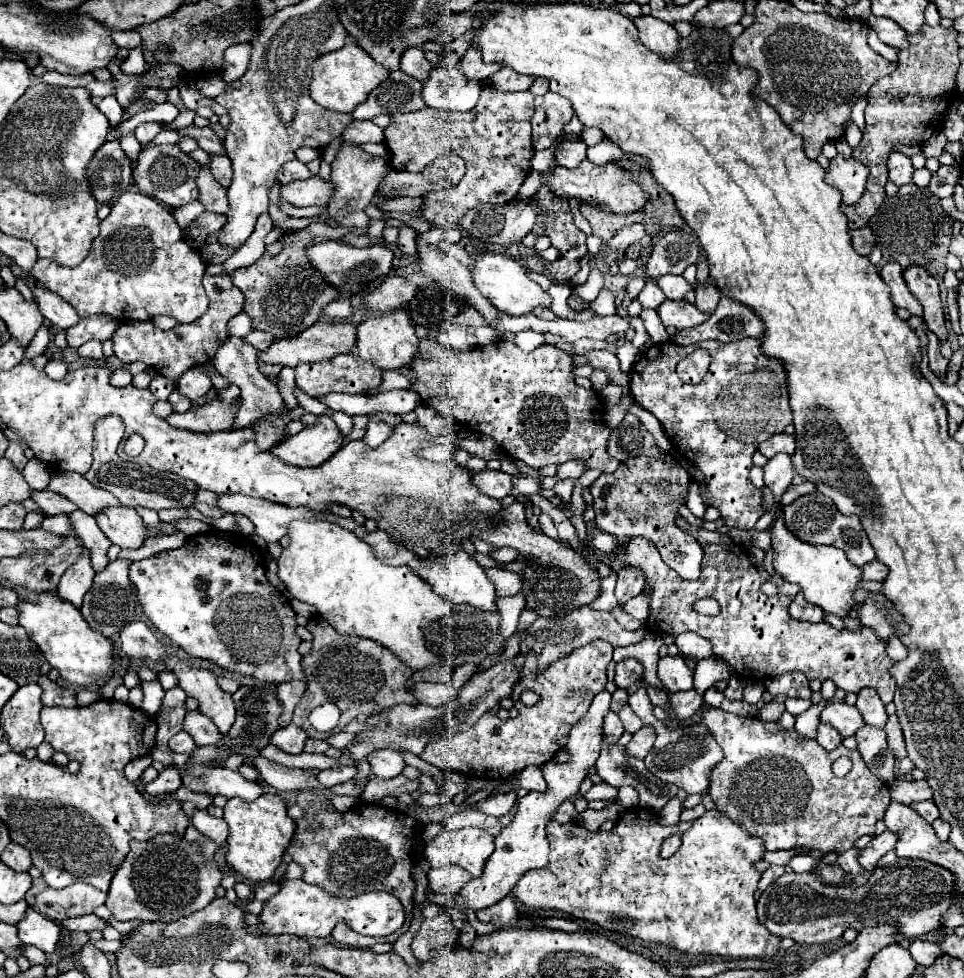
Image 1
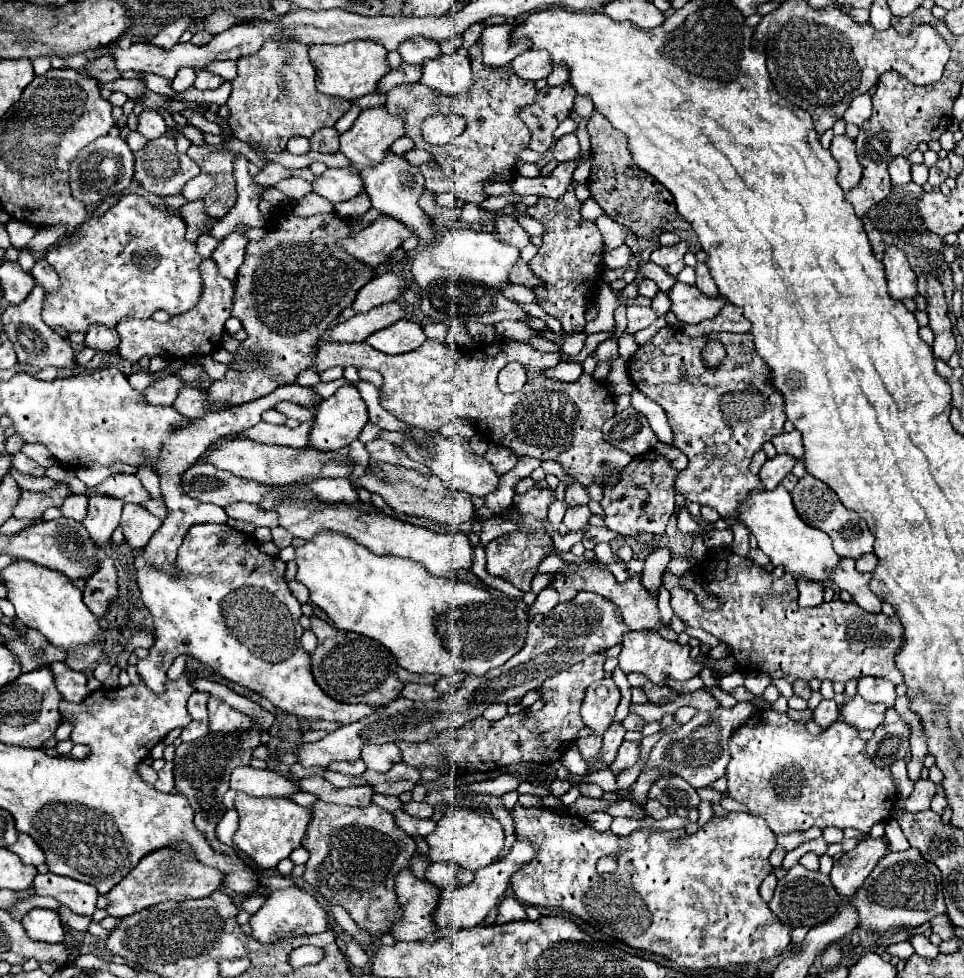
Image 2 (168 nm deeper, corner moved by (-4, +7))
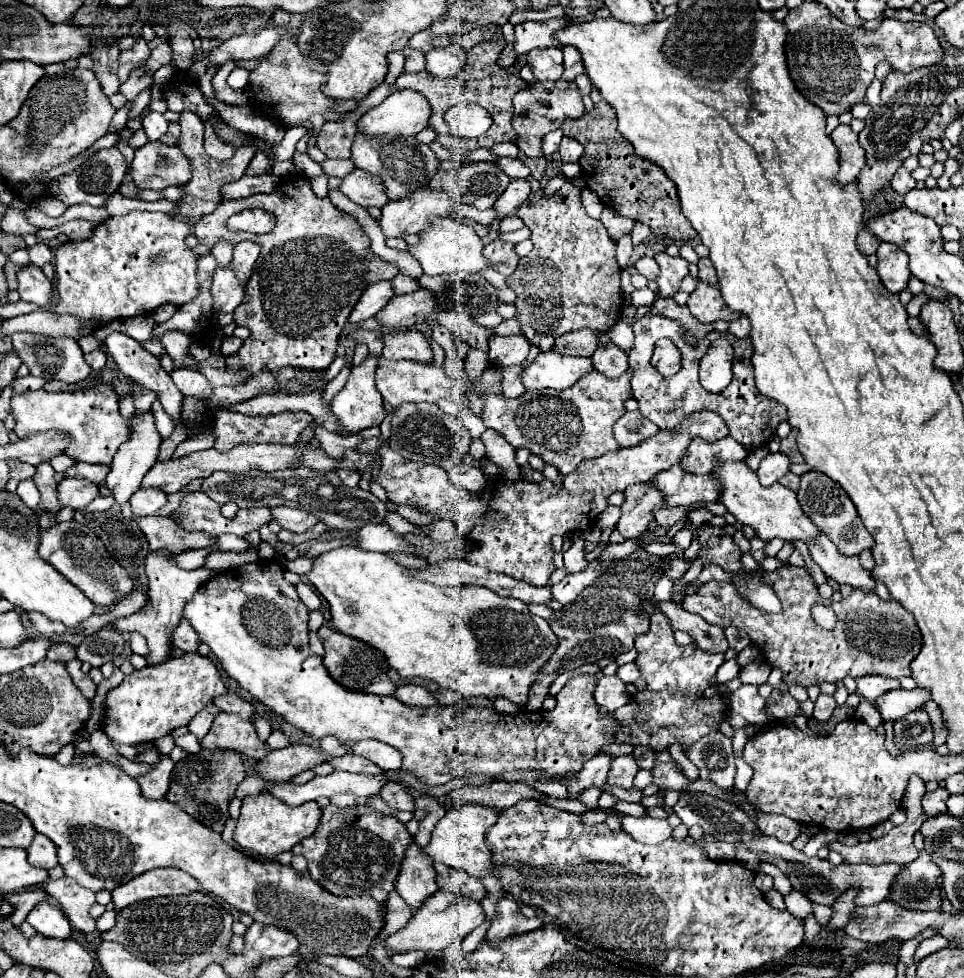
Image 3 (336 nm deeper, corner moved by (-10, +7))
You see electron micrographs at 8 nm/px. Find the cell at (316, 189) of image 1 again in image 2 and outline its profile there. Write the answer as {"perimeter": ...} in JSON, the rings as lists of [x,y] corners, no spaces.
{"perimeter":[[[350,167],[328,169],[322,177],[316,179],[314,193],[326,197],[330,203],[340,203],[362,195],[364,185],[362,185],[362,177]]]}

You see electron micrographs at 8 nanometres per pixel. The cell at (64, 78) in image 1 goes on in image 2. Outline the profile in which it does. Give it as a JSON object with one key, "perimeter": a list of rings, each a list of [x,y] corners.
{"perimeter":[[[106,55],[106,57],[100,57],[98,61],[94,61],[90,67],[86,67],[86,71],[90,71],[90,75],[92,75],[94,79],[98,79],[100,83],[116,81],[116,79],[122,77],[122,73],[116,69],[114,59],[110,59],[108,55]]]}

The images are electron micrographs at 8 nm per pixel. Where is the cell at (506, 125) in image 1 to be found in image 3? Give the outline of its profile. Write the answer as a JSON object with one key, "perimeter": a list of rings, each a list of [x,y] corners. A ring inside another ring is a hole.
{"perimeter":[[[498,35],[490,41],[482,41],[478,43],[476,47],[472,47],[468,51],[468,63],[464,67],[464,71],[458,75],[458,77],[452,77],[452,79],[436,79],[432,77],[428,71],[420,71],[420,73],[402,73],[396,83],[394,83],[394,89],[400,91],[400,89],[414,89],[418,91],[420,95],[424,95],[432,107],[432,115],[430,115],[430,129],[434,129],[438,133],[436,141],[446,147],[448,151],[452,151],[452,159],[458,161],[460,165],[468,165],[470,159],[468,159],[468,153],[472,149],[478,149],[478,147],[494,147],[496,143],[516,143],[516,131],[512,129],[512,97],[516,95],[516,91],[520,89],[526,89],[528,83],[522,79],[522,77],[516,77],[512,73],[508,73],[504,67],[498,65],[498,57],[500,53],[504,51],[506,47],[506,39],[504,35]],[[460,101],[472,101],[472,103],[480,103],[492,117],[492,127],[480,135],[478,139],[458,139],[454,135],[450,135],[446,131],[446,125],[444,125],[444,113],[446,109],[450,109],[452,105],[460,103]]]}

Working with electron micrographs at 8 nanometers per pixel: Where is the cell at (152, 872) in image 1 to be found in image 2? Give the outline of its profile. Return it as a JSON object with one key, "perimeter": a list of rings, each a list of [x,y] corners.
{"perimeter":[[[182,845],[180,849],[160,849],[158,853],[146,855],[128,873],[128,877],[124,877],[110,893],[106,893],[106,899],[108,899],[106,911],[108,915],[114,915],[120,919],[156,903],[208,897],[212,891],[220,889],[220,885],[222,885],[222,873],[194,861],[188,845]]]}

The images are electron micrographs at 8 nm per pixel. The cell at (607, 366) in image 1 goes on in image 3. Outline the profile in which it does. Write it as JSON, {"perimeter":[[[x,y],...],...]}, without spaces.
{"perimeter":[[[506,319],[506,321],[500,323],[498,327],[494,327],[492,331],[494,331],[496,335],[522,335],[516,319]]]}

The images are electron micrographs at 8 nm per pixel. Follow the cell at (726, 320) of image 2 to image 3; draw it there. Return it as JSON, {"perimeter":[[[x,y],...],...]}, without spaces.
{"perimeter":[[[740,317],[740,319],[736,319],[736,321],[732,321],[730,323],[730,329],[728,329],[732,335],[736,335],[738,339],[744,339],[744,337],[748,337],[748,333],[750,333],[750,321],[748,321],[748,317]]]}

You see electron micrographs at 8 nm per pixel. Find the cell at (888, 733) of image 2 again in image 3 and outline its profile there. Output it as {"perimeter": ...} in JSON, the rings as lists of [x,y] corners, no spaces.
{"perimeter":[[[918,709],[916,713],[908,713],[904,721],[894,723],[894,743],[898,749],[918,749],[932,741],[932,727],[928,715]]]}

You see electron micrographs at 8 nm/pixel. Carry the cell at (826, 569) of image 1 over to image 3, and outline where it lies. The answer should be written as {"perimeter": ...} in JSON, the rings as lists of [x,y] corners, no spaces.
{"perimeter":[[[726,461],[718,463],[714,469],[714,475],[720,477],[722,481],[722,495],[720,501],[724,507],[740,521],[742,525],[750,525],[756,531],[756,537],[762,541],[772,541],[780,537],[786,543],[796,543],[796,541],[812,541],[820,535],[816,525],[802,513],[802,507],[798,505],[796,493],[786,489],[784,485],[776,483],[770,489],[762,487],[756,473],[744,465],[744,461]]]}

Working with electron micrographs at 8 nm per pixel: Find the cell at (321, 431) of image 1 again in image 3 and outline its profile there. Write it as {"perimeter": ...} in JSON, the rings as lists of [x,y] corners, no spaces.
{"perimeter":[[[368,357],[360,367],[352,367],[348,383],[332,399],[330,409],[338,419],[340,431],[354,435],[384,419],[382,397],[374,383],[376,361]]]}

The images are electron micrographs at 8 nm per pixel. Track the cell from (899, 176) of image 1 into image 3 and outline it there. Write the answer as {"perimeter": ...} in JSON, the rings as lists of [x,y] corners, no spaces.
{"perimeter":[[[900,167],[896,173],[894,173],[894,177],[892,177],[892,189],[894,191],[898,191],[898,193],[902,193],[902,195],[906,195],[908,191],[912,191],[914,189],[914,185],[916,185],[916,181],[914,181],[914,177],[910,175],[910,171],[906,169],[906,167]]]}

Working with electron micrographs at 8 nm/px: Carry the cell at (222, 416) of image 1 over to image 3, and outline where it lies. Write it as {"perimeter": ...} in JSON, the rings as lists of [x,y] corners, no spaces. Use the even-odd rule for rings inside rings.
{"perimeter":[[[292,175],[292,177],[284,179],[268,195],[258,193],[258,195],[250,195],[246,199],[222,201],[214,213],[204,215],[194,225],[194,235],[204,245],[212,245],[212,241],[216,241],[216,239],[228,239],[234,245],[242,239],[248,239],[248,241],[260,243],[260,247],[262,247],[260,257],[254,263],[252,277],[246,285],[246,297],[242,301],[242,305],[238,305],[234,309],[234,321],[238,325],[248,327],[250,337],[242,343],[238,353],[234,353],[232,357],[226,359],[228,371],[246,371],[248,375],[258,375],[262,371],[278,373],[284,367],[296,367],[296,369],[308,369],[308,371],[328,369],[328,365],[334,361],[334,355],[336,355],[338,335],[342,333],[342,327],[348,323],[350,311],[354,309],[354,305],[360,299],[360,295],[364,293],[364,289],[372,281],[394,279],[400,273],[396,265],[386,263],[378,255],[372,253],[370,239],[364,233],[364,229],[360,227],[356,217],[334,207],[328,197],[318,199],[310,189],[310,181],[300,175]],[[224,209],[266,209],[276,217],[276,223],[274,223],[274,229],[264,235],[256,235],[256,233],[248,233],[248,231],[232,233],[226,227]]]}

